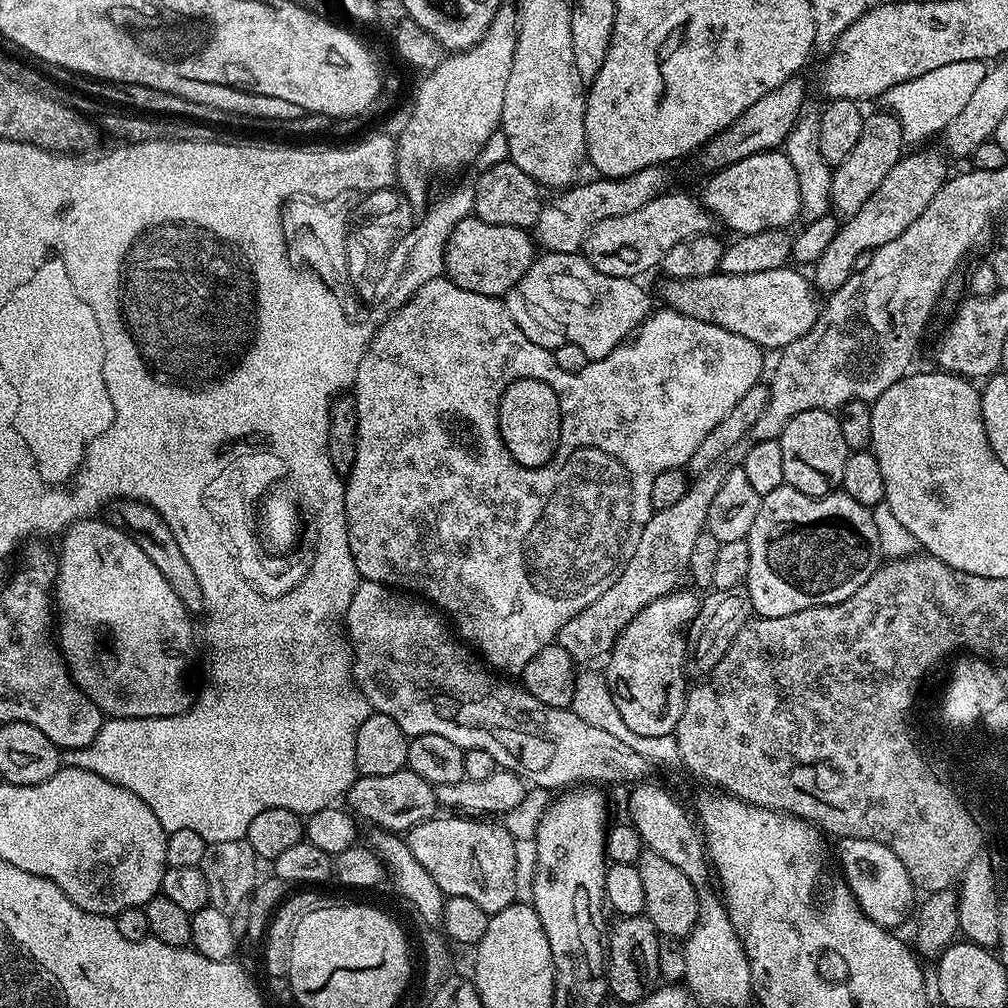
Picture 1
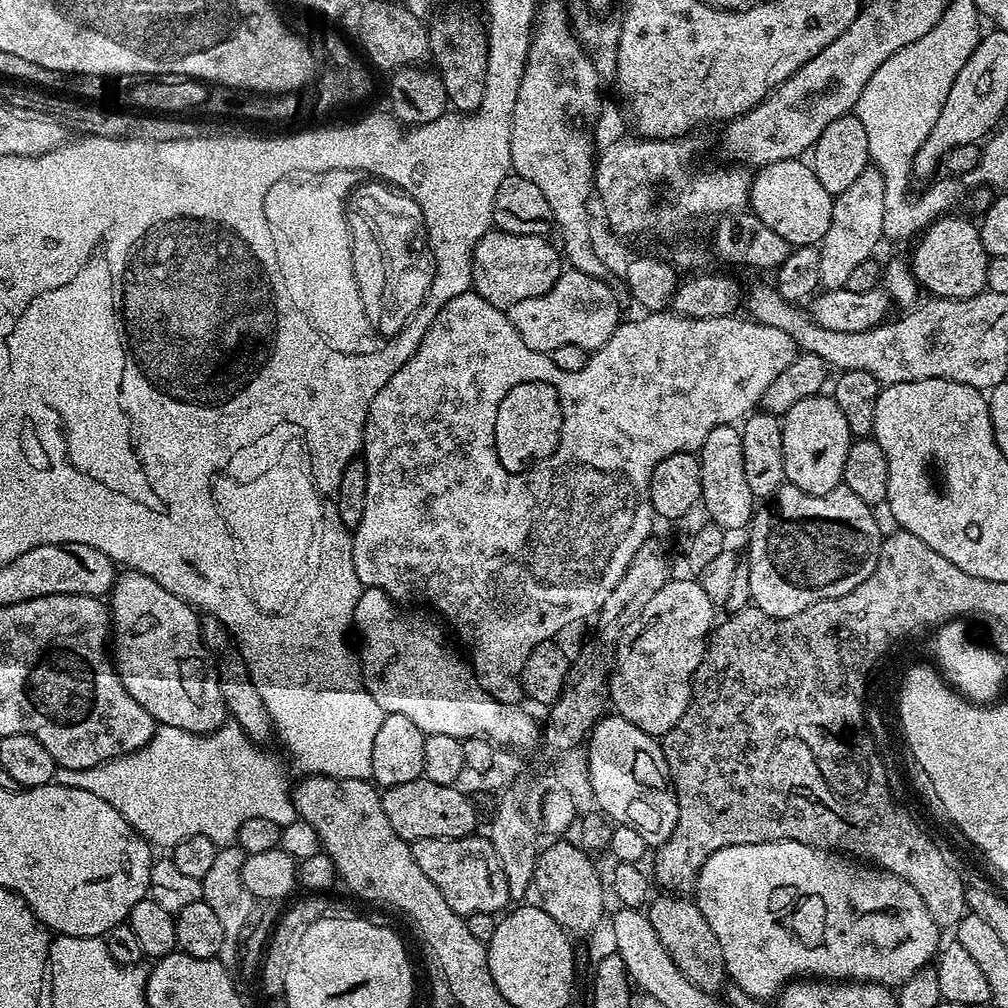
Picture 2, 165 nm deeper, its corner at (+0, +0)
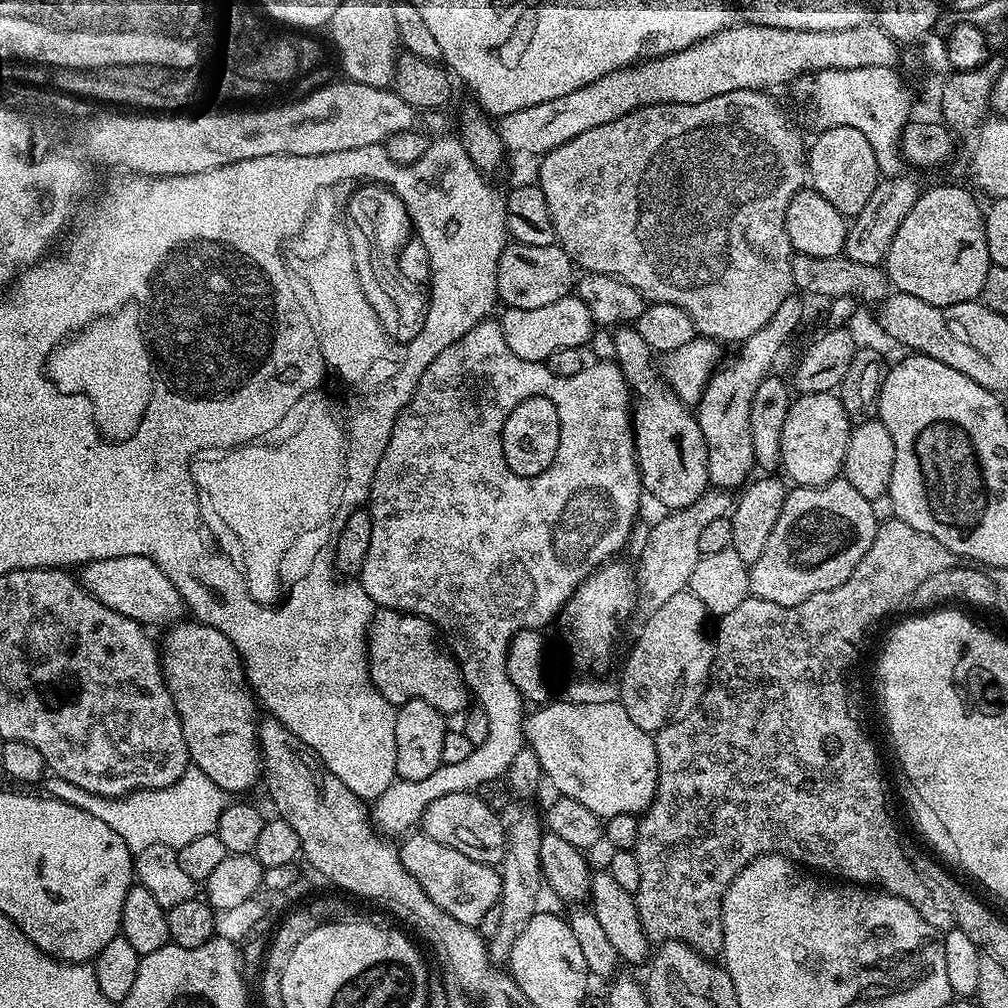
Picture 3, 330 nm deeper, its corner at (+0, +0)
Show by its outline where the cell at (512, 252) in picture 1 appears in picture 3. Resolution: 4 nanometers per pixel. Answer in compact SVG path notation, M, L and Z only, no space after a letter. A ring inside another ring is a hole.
M509 243L504 249L498 264L498 300L501 305L518 310L538 310L538 306L550 306L550 302L558 302L558 298L569 295L574 288L574 265L567 252L559 243L550 246L526 246Z

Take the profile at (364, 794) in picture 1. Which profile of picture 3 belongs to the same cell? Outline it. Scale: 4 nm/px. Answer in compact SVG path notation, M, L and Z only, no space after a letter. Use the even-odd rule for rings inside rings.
M476 792L446 794L446 798L438 798L434 802L430 802L430 806L426 806L426 810L422 814L418 828L423 835L434 838L434 842L442 842L442 846L450 846L453 850L466 854L466 858L474 858L474 862L496 866L504 858L508 841L505 821L500 821L499 814Z

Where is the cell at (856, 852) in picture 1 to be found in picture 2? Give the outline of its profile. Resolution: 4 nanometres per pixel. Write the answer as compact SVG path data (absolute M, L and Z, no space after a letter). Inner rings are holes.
M793 840L739 844L738 846L726 846L722 850L714 850L714 854L710 854L706 858L706 862L702 862L700 873L696 875L694 902L698 906L698 910L702 910L702 918L706 918L710 930L714 930L714 938L718 938L727 979L740 986L746 994L767 1002L779 997L781 988L786 984L791 984L797 978L899 986L906 982L906 978L914 978L914 974L918 974L918 970L929 967L942 944L941 929L934 922L934 918L930 918L930 910L926 910L926 902L922 902L922 894L918 894L918 890L914 890L914 886L910 886L910 882L884 871L883 868L857 862L847 854L834 852L827 848L806 846L802 842Z

